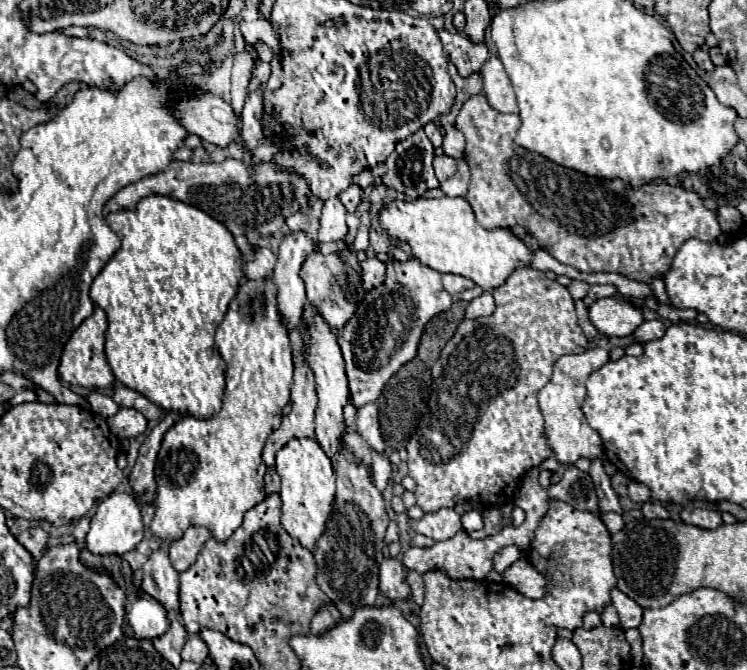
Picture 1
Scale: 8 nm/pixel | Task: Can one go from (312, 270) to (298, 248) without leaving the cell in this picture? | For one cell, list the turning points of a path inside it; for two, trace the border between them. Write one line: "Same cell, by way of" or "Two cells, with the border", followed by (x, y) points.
Two cells, with the border (309, 303), (305, 284), (300, 276), (300, 270), (306, 258), (315, 251)

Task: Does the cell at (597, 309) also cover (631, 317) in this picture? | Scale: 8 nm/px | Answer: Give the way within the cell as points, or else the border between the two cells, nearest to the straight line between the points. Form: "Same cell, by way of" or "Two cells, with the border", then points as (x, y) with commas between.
Same cell, by way of (619, 309)

